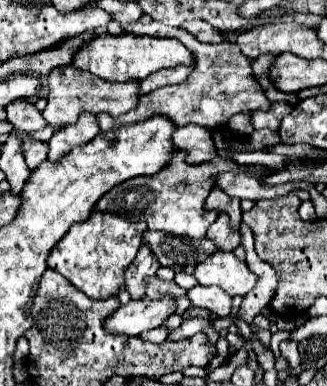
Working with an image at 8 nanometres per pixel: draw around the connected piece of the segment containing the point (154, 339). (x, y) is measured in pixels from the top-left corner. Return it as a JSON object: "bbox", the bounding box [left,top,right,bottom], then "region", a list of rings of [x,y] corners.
{"bbox":[140,327,168,343],"region":[[[158,327],[158,329],[150,329],[150,331],[142,333],[140,339],[150,341],[150,343],[164,343],[164,341],[166,341],[166,335],[168,335],[168,331],[162,329],[162,327]]]}

